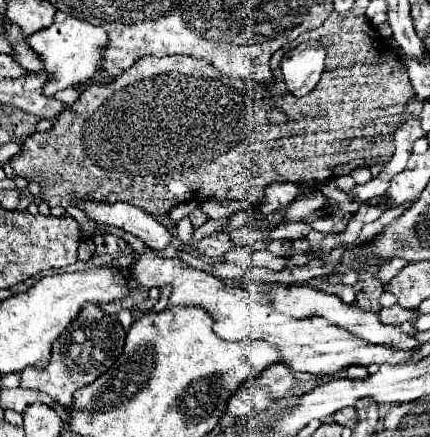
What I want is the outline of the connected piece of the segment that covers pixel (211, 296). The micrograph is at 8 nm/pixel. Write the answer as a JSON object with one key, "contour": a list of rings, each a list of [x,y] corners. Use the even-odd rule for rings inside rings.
{"contour":[[[147,250],[143,254],[139,254],[139,258],[131,264],[129,268],[129,274],[127,278],[137,284],[137,286],[145,286],[145,288],[151,288],[151,286],[157,286],[157,288],[163,288],[163,286],[171,286],[171,294],[169,294],[169,302],[173,306],[197,306],[197,308],[203,308],[209,312],[209,316],[213,318],[213,330],[219,338],[223,340],[233,340],[233,342],[239,342],[239,340],[265,340],[269,344],[273,344],[279,352],[281,352],[281,358],[283,362],[287,362],[293,370],[297,372],[313,372],[313,374],[335,374],[335,372],[341,372],[345,370],[347,366],[351,364],[359,364],[359,366],[373,366],[373,364],[405,364],[411,360],[413,356],[413,350],[393,350],[391,346],[373,346],[373,344],[367,344],[367,346],[361,346],[359,338],[355,338],[351,332],[331,324],[329,320],[325,318],[317,318],[317,316],[309,316],[309,318],[293,318],[293,316],[287,316],[287,314],[281,314],[273,308],[273,302],[269,300],[269,294],[261,294],[253,288],[229,288],[225,286],[221,280],[205,274],[203,270],[195,270],[195,268],[189,268],[181,258],[161,258],[161,256],[155,256],[153,250]]]}

